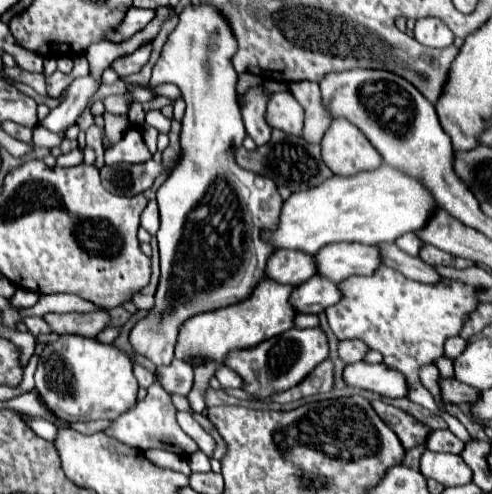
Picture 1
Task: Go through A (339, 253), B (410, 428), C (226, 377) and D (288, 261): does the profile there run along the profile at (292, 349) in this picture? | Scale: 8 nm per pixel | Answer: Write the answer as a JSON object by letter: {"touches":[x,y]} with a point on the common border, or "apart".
{"A":"apart","B":"apart","C":{"touches":[236,372]},"D":"apart"}

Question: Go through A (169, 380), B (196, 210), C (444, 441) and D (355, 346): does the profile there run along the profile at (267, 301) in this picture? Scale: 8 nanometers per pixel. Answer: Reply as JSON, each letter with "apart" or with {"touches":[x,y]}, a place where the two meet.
{"A":{"touches":[181,359]},"B":{"touches":[213,310]},"C":"apart","D":"apart"}

